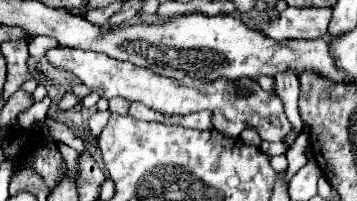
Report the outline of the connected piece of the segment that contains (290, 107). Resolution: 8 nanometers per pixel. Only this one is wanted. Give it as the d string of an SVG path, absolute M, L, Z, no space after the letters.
M288 70L285 73L279 73L275 76L275 94L281 96L283 100L283 106L285 106L285 112L287 112L287 118L291 120L291 124L295 126L295 132L291 136L287 136L285 144L291 146L297 138L297 134L303 130L303 122L301 122L301 116L299 116L299 110L297 110L297 98L299 98L299 75L294 74L293 71Z

